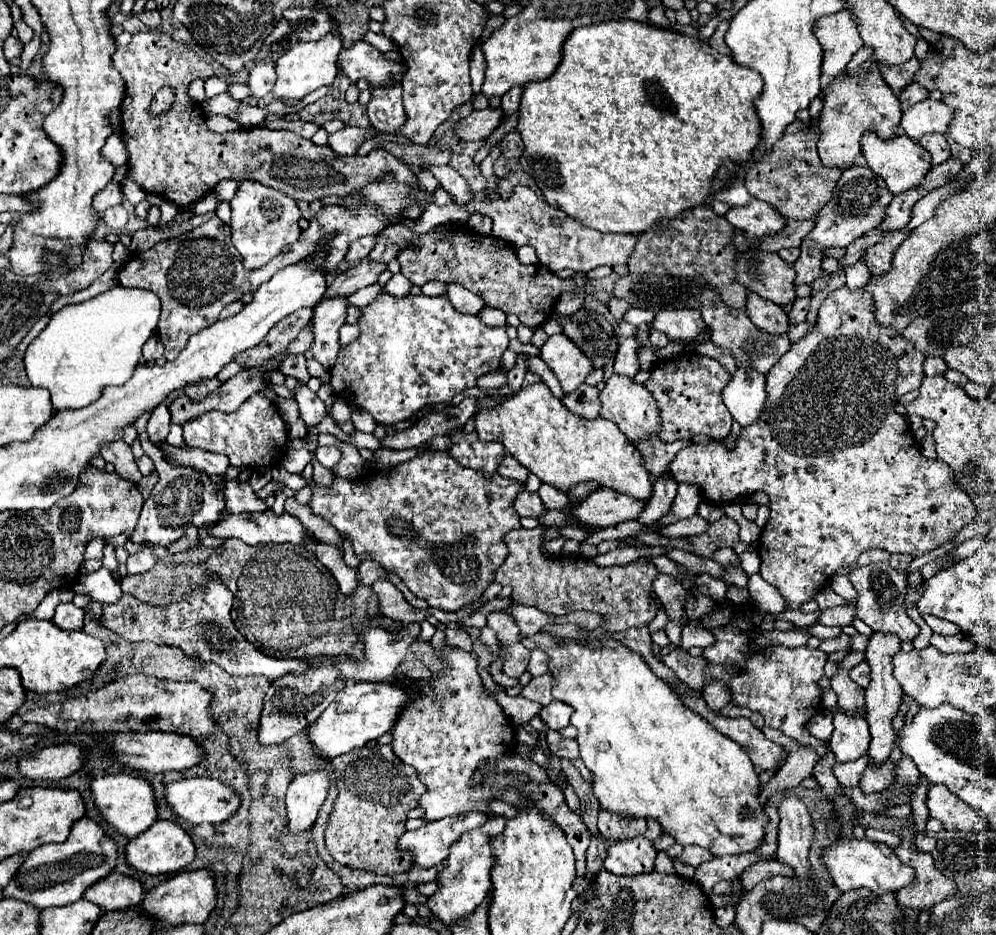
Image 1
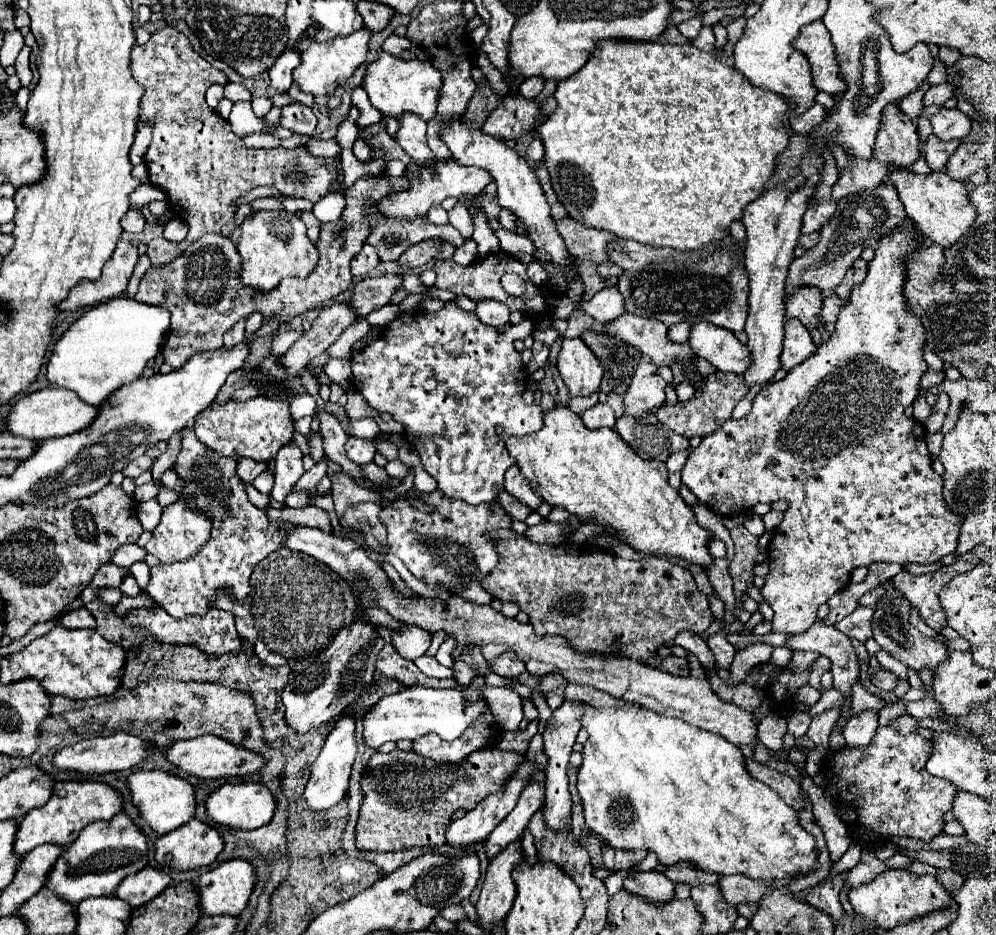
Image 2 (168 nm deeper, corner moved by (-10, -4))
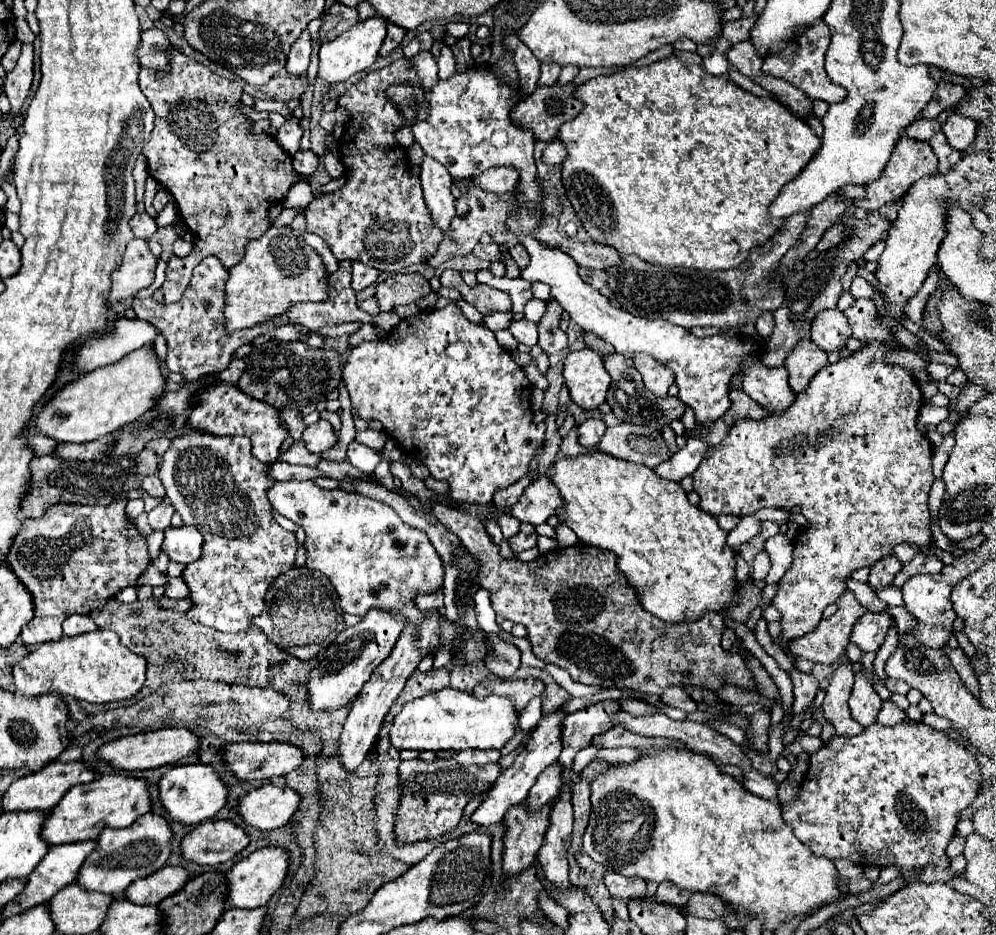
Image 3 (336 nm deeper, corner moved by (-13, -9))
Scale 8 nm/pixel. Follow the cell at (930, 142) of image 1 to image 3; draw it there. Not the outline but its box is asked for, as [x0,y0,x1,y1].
[928,132,962,174]

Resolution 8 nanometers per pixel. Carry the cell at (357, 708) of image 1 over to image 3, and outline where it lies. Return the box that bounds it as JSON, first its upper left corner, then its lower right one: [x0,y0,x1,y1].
[390,688,518,750]

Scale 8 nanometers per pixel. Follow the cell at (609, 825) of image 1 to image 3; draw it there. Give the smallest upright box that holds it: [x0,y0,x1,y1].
[604,870,646,900]

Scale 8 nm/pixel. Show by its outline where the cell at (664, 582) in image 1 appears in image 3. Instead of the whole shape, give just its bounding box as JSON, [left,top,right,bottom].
[822,662,862,736]

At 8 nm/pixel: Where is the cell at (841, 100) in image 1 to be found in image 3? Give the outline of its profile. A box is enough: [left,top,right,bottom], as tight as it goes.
[852,136,938,210]

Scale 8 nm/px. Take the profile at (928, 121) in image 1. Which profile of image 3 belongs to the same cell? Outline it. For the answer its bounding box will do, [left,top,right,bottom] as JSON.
[942,114,976,152]

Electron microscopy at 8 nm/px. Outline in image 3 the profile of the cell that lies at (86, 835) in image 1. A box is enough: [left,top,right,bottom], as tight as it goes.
[76,812,172,896]

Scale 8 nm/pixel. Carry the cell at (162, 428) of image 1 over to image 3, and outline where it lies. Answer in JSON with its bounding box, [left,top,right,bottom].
[18,450,158,518]

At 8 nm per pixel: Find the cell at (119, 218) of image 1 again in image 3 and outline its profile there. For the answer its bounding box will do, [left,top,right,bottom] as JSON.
[130,212,158,238]

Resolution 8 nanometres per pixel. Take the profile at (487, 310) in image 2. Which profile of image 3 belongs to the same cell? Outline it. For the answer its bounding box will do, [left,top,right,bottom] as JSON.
[510,320,538,346]

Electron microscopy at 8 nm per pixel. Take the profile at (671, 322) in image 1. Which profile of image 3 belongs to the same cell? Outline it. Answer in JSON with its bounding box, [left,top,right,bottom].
[740,358,794,412]

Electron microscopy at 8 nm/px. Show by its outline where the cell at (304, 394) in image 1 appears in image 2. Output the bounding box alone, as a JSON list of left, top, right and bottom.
[319,411,365,479]

